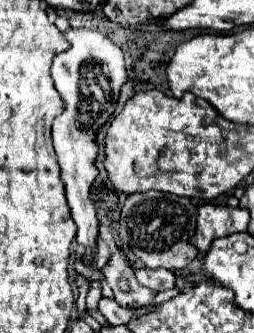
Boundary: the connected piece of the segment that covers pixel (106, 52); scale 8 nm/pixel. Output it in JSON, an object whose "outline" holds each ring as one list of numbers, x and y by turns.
{"outline":[[71,27,63,35,71,43,71,49,59,53,53,59,51,67,55,89,59,91,65,103,63,113,53,121,53,147,61,167,61,179,65,183,67,203,71,207,71,215,77,225,77,243,85,247,83,263,85,267,95,269,93,257,97,253,99,221,95,217,95,207,89,199,91,183,97,177,97,169,93,165,97,155,97,145,93,139,95,133,101,129,101,125,105,125,109,115,115,111,119,89,127,81,127,69,123,61,123,51,107,35,85,27]]}

